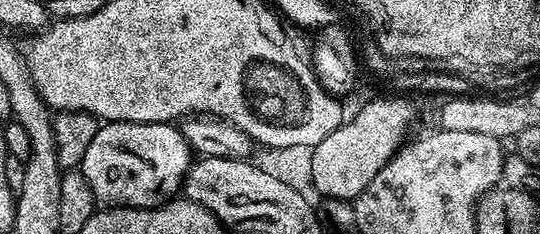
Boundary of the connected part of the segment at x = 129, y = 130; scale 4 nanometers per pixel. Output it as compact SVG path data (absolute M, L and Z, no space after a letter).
M107 122L92 136L80 169L92 188L95 203L110 208L149 208L171 201L183 189L191 161L190 143L177 125Z

